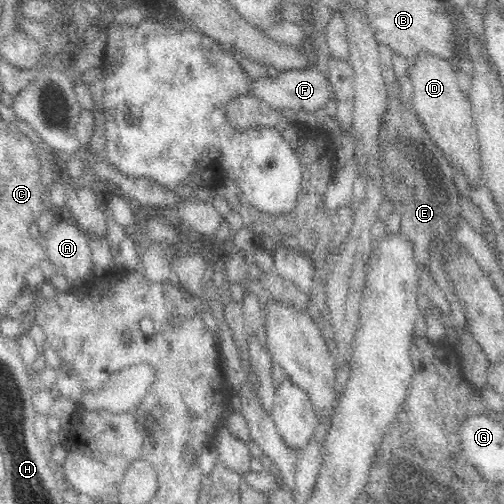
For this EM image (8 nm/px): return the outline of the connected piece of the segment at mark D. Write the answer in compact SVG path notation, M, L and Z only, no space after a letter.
M418 52L414 62L409 62L404 75L412 84L410 108L432 142L440 147L451 166L460 167L460 171L464 171L471 187L481 187L480 155L473 127L471 104L459 89L454 68L440 56Z

